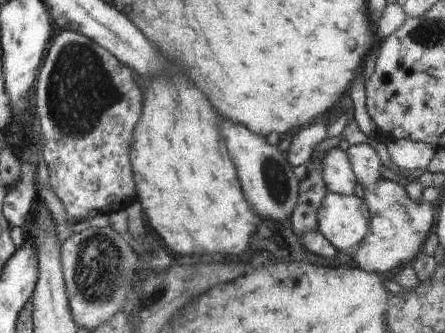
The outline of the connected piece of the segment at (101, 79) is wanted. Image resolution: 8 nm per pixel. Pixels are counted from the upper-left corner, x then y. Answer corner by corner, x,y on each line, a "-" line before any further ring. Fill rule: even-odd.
64,30
54,36
48,57
36,78
33,108
37,117
44,162
49,171
52,190
62,200
71,221
87,219
91,211
109,214
124,209
139,197
129,149
133,131
141,117
143,93
135,83
133,71
96,40
80,32

